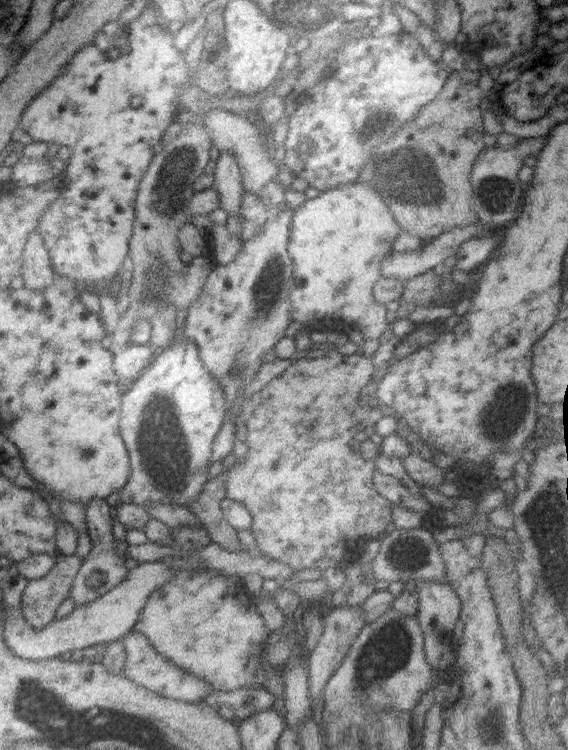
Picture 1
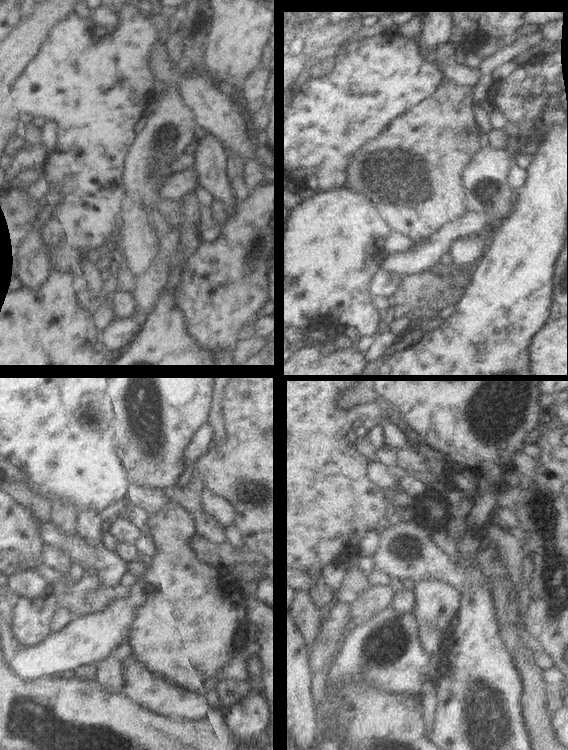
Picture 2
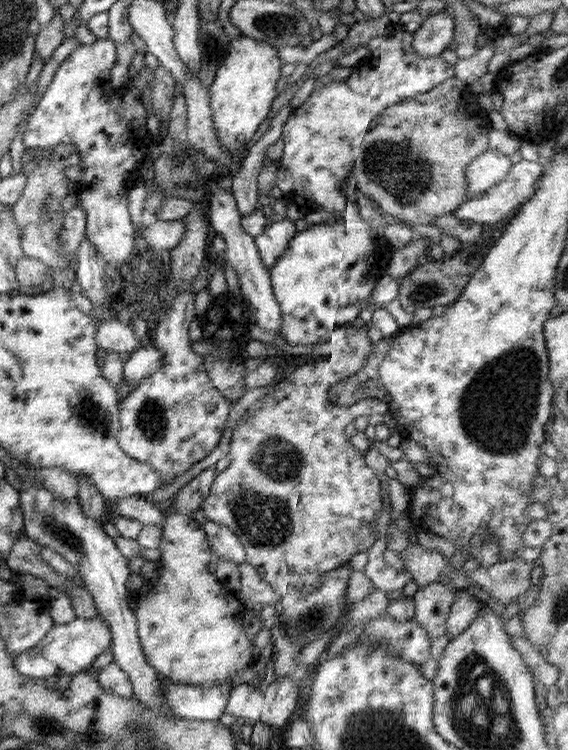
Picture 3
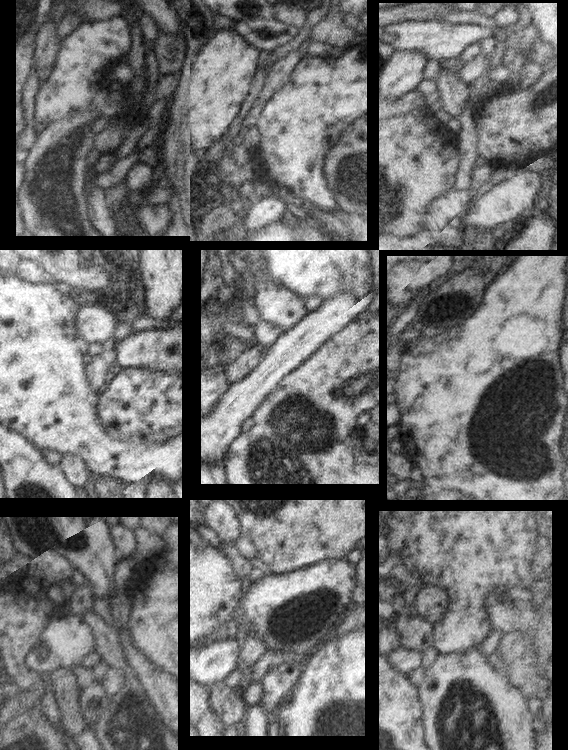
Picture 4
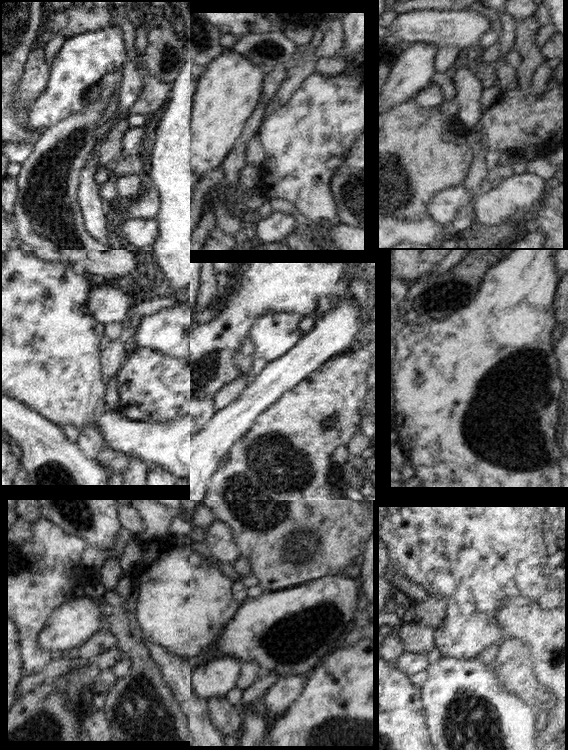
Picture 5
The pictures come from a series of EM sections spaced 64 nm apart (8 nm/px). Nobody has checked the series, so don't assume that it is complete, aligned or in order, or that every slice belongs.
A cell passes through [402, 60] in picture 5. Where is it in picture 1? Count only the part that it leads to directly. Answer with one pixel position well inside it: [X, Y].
[449, 15]

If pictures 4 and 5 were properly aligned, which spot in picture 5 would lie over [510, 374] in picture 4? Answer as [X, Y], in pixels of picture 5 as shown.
[504, 362]

